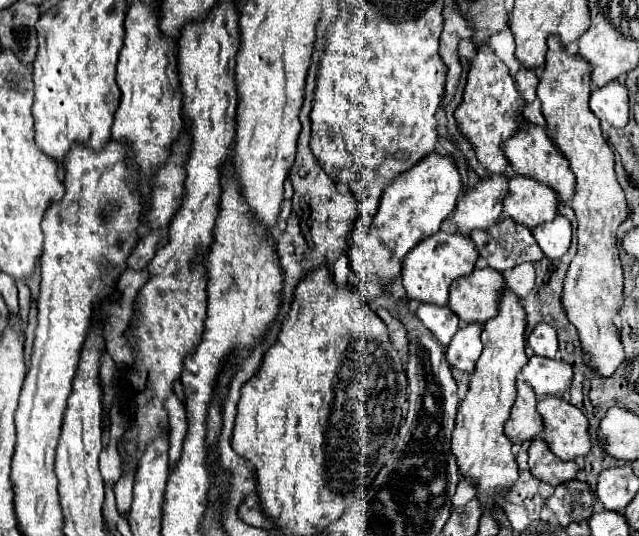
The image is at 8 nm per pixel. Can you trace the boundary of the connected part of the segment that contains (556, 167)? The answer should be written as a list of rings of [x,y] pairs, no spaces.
[[[524,125],[524,129],[520,129],[514,137],[510,137],[504,145],[502,145],[506,157],[510,159],[512,163],[512,169],[518,173],[518,175],[526,175],[526,177],[532,177],[540,183],[546,183],[550,185],[562,203],[568,203],[572,197],[574,197],[574,173],[570,171],[570,165],[568,161],[562,157],[560,149],[556,149],[556,145],[550,141],[550,137],[546,137],[546,129],[544,127],[538,127],[538,125]]]

